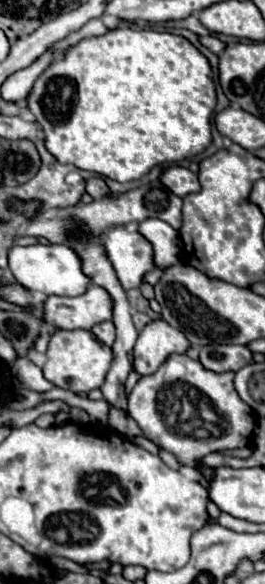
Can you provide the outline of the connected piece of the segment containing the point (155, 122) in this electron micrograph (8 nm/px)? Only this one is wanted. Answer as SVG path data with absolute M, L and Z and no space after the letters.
M128 27L112 29L110 33L106 33L102 37L82 39L80 43L70 47L66 51L64 59L54 61L38 77L38 81L34 83L34 87L28 95L28 109L36 115L36 121L42 125L42 129L46 133L46 149L50 149L50 153L60 163L70 163L70 165L76 165L78 169L94 171L94 173L100 173L100 175L116 179L116 181L136 181L156 165L182 161L182 159L188 159L188 157L194 157L194 155L202 153L212 141L210 119L212 119L214 107L216 107L216 87L214 87L214 79L212 79L212 67L210 67L208 59L188 39L184 39L180 35L172 35L172 33L158 33L158 31L146 31L146 29L128 29Z

